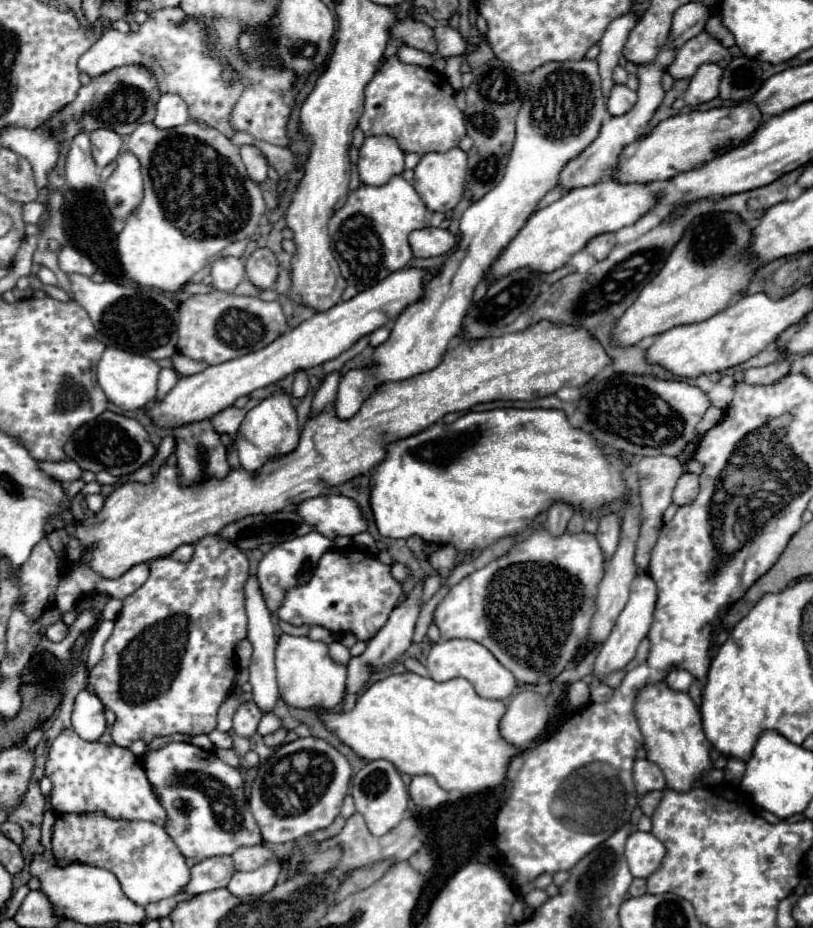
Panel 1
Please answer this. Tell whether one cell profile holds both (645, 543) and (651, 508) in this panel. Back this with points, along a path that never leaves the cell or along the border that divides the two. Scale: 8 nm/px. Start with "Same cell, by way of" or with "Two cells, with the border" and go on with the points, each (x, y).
Same cell, by way of (646, 525)

